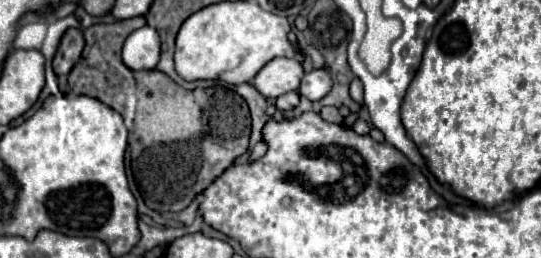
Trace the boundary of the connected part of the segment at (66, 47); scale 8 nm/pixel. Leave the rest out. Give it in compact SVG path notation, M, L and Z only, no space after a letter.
M71 28L71 30L65 32L65 36L59 44L59 50L55 54L55 60L53 60L53 70L55 70L57 76L71 72L71 68L75 66L75 62L81 56L83 46L85 46L85 40L83 40L81 30Z

